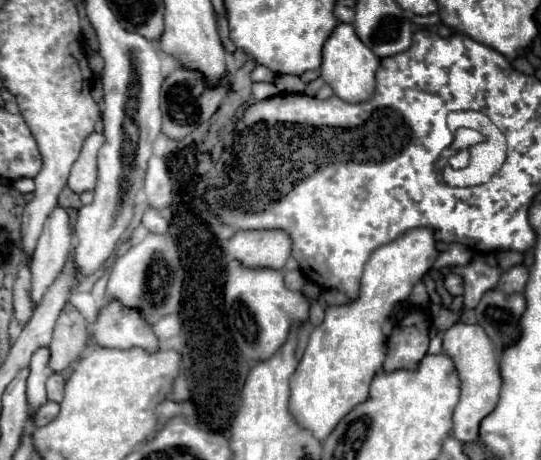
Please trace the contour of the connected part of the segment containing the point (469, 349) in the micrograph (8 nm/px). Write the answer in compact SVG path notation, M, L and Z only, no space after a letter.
M453 325L453 329L445 331L443 351L453 359L459 381L461 381L461 399L453 413L453 437L459 443L479 443L479 425L481 421L495 409L501 391L501 375L497 351L485 331L479 325Z

